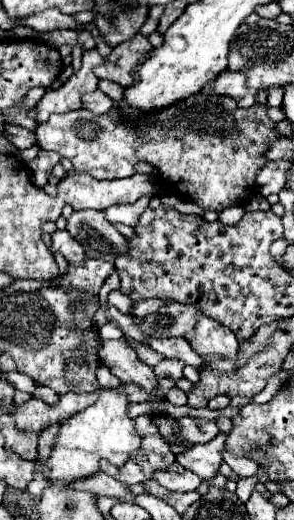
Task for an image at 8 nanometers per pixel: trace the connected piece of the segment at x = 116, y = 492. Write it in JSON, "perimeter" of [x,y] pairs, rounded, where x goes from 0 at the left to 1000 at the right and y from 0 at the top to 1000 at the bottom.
{"perimeter":[[[337,906],[330,913],[316,913],[303,921],[276,921],[276,929],[262,929],[262,937],[276,937],[276,944],[323,944],[330,952],[391,956],[418,967],[452,967],[459,963],[459,952],[446,944],[432,944],[412,925],[357,913],[350,906]]]}

